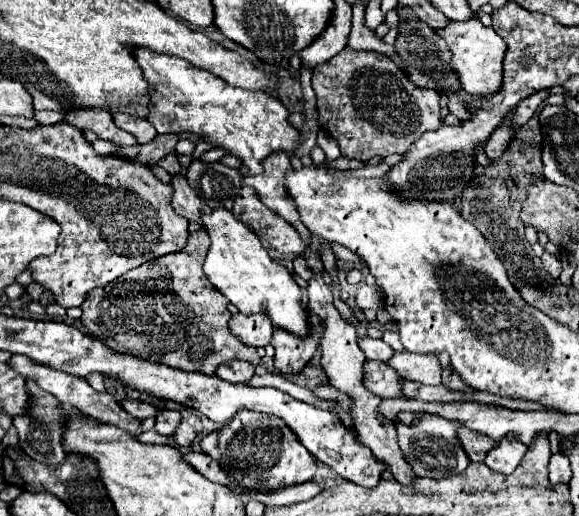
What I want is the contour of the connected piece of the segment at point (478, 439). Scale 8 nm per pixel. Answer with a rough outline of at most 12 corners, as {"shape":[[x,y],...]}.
{"shape":[[459,428],[471,462],[485,460],[497,442],[481,432]]}

